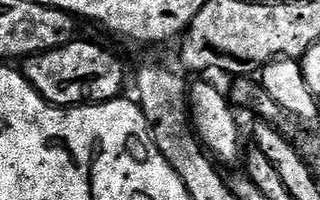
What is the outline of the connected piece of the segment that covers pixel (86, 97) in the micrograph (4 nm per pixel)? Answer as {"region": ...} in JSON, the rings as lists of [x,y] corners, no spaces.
{"region":[[[73,41],[58,49],[30,55],[22,63],[22,74],[33,89],[54,107],[74,107],[80,104],[108,103],[119,99],[124,91],[124,67],[116,55],[111,55],[96,43]]]}

